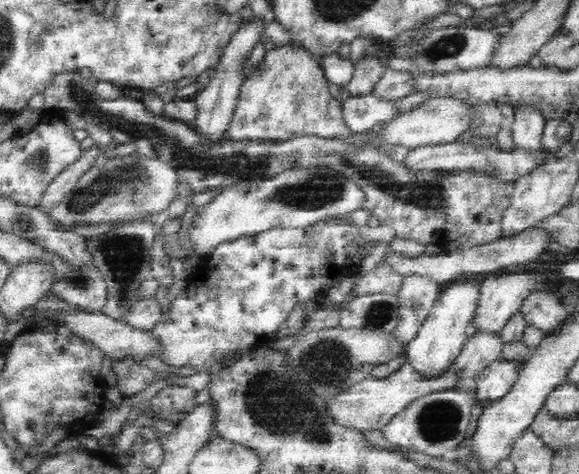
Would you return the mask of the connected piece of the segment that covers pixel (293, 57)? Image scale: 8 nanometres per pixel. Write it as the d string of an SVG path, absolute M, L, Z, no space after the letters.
M276 45L268 49L263 57L248 71L241 85L240 97L234 117L228 128L230 141L274 140L284 141L296 136L318 135L320 137L348 137L353 132L343 112L340 101L332 98L322 64L298 45Z

